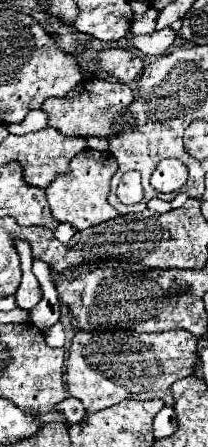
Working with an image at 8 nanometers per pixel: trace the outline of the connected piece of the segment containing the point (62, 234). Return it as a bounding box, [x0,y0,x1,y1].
[54,223,76,243]

